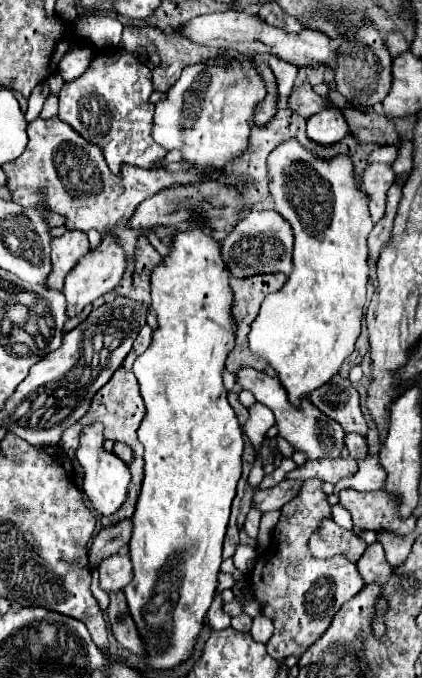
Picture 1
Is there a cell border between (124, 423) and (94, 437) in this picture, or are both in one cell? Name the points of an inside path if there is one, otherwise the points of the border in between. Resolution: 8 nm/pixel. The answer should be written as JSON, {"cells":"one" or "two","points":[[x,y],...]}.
{"cells":"two","points":[[75,450],[79,446],[80,432],[88,424],[94,422],[102,423],[106,438]]}

